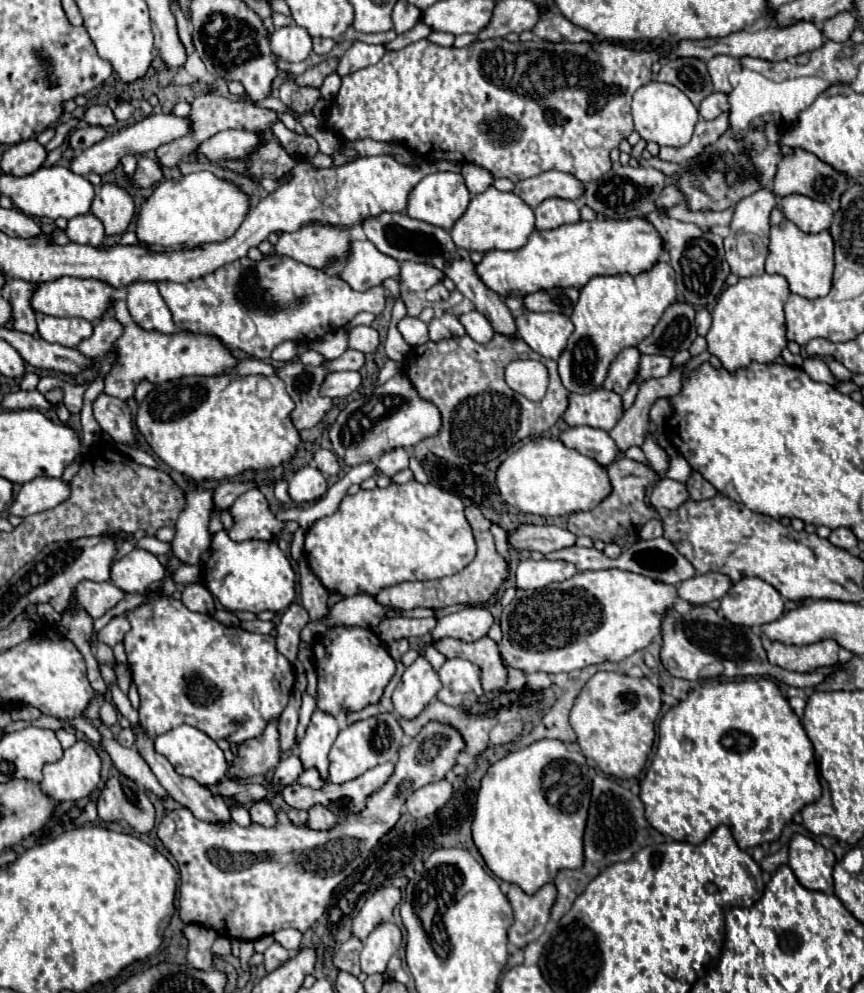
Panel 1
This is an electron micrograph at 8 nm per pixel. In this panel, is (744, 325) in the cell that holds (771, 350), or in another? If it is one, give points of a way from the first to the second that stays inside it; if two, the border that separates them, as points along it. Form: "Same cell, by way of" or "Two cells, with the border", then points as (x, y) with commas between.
Same cell, by way of (753, 342)

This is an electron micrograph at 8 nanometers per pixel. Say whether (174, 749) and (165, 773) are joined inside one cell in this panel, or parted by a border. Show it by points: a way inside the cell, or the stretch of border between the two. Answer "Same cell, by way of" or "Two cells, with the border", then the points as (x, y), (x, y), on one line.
Two cells, with the border (154, 740), (157, 753), (166, 757), (167, 761), (171, 763), (179, 775), (195, 779), (196, 782), (209, 786)

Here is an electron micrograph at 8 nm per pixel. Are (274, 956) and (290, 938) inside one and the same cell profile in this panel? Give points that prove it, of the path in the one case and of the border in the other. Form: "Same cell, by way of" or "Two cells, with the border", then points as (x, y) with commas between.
Two cells, with the border (275, 941), (278, 941), (280, 944), (282, 944), (283, 947), (286, 947), (292, 954)

